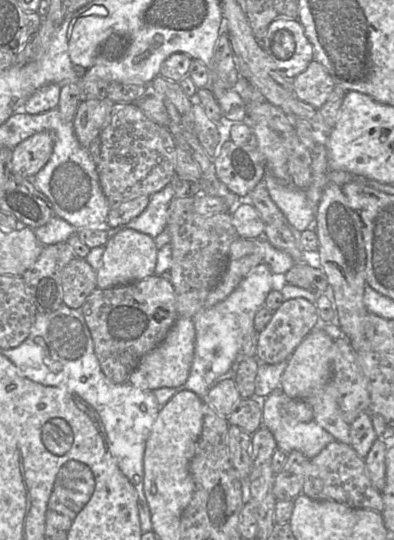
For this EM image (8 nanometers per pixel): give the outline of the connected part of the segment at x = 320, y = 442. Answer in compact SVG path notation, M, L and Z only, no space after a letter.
M281 388L269 394L263 400L261 427L266 427L272 432L277 449L287 454L299 451L311 459L335 439L315 420L309 422L287 421L281 414L281 407L290 399Z

